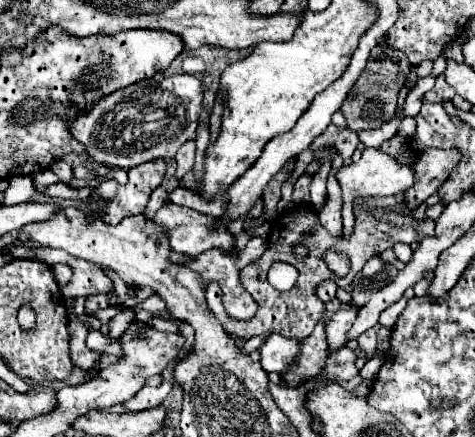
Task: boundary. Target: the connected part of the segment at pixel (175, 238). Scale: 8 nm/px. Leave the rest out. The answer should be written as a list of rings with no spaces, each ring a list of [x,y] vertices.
[[[166,203],[156,213],[154,223],[166,229],[170,247],[176,253],[200,255],[214,247],[222,251],[230,251],[232,247],[232,235],[226,229],[218,227],[214,233],[210,233],[214,227],[214,217],[202,215],[190,207]]]

